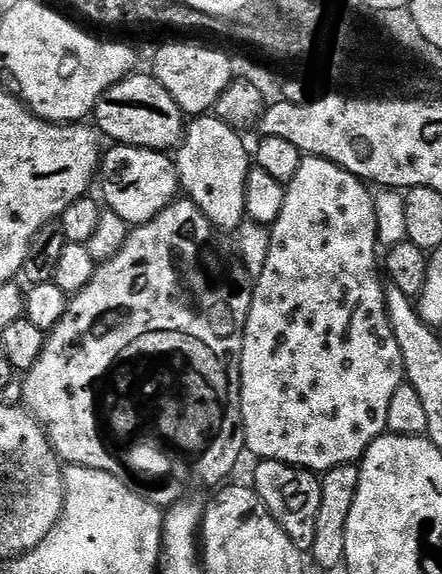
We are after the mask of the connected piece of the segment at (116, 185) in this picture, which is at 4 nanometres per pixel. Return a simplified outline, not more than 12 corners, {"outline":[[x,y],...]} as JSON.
{"outline":[[116,144],[102,156],[105,205],[128,226],[181,191],[176,161]]}

